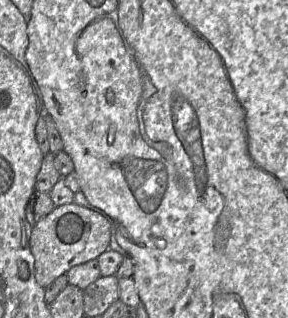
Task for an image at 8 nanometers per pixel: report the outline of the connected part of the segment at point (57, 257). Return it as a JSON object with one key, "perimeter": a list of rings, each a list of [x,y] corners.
{"perimeter":[[[74,202],[55,206],[32,226],[30,234],[37,283],[45,288],[73,266],[97,259],[109,249],[110,235],[111,224],[102,214]]]}

